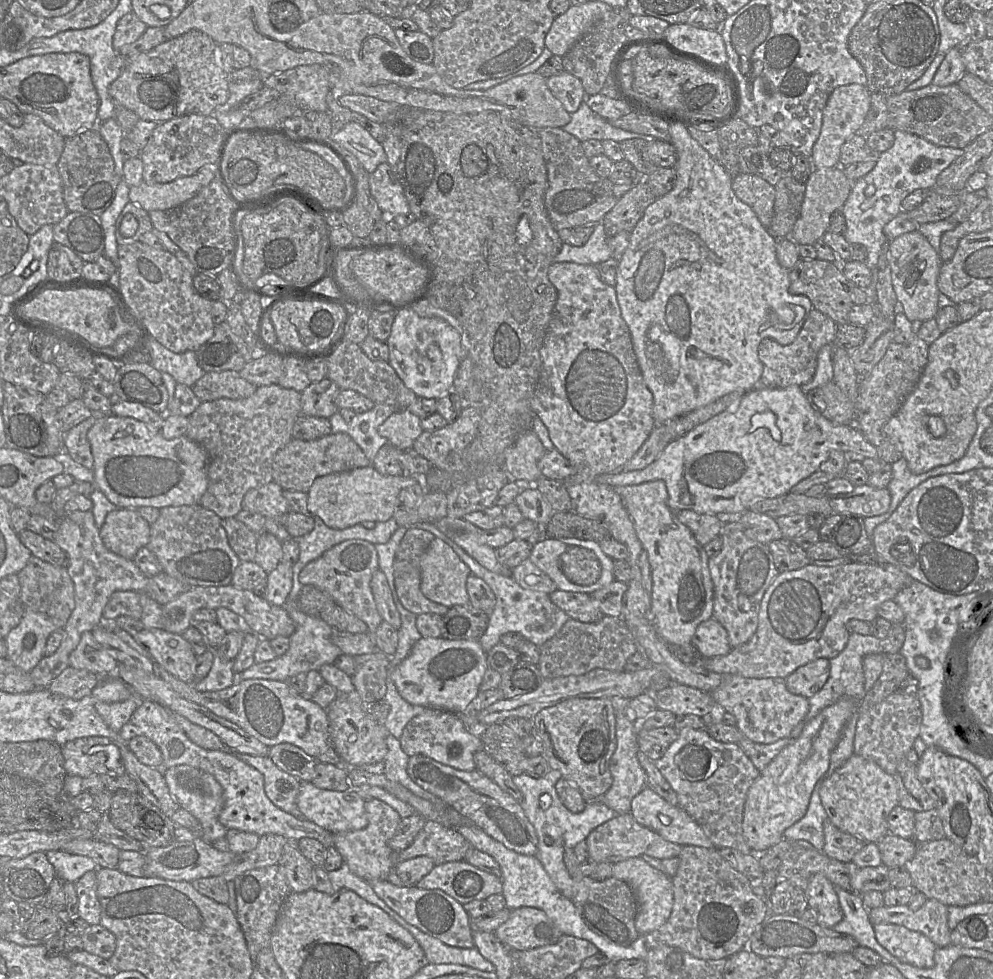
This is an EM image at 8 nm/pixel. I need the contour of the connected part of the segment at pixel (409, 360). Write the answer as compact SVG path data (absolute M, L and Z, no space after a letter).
M412 308L397 310L386 344L389 364L417 397L438 399L453 389L462 351L460 336L448 322L438 317L419 316Z

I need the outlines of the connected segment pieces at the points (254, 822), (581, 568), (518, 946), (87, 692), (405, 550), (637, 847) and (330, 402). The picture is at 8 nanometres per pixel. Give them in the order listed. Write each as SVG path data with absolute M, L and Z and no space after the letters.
M135 694L122 702L105 703L94 700L94 706L105 724L114 734L118 734L122 742L127 743L135 736L145 736L153 741L162 753L163 771L174 766L188 765L213 775L223 788L224 806L219 815L219 822L226 829L255 833L259 837L277 834L293 842L302 838L314 838L326 848L334 847L334 834L312 821L297 818L272 803L265 793L264 777L257 769L233 753L207 750L193 743L171 717L171 711L166 707L152 701L140 700Z
M577 545L562 552L558 567L570 582L580 586L591 585L600 576L600 564L595 555Z
M521 907L511 910L509 918L494 932L496 938L510 952L522 952L555 944L563 935L551 919L540 909Z
M68 666L63 672L50 684L48 690L55 695L59 695L62 697L74 699L74 700L81 700L86 696L91 696L91 692L93 688L100 682L100 678L106 677L99 677L87 670L80 670Z
M407 528L394 556L393 575L402 606L415 615L433 613L444 616L449 607L426 598L421 592L420 558L435 536L429 531Z
M630 813L618 814L616 817L599 825L587 837L589 858L596 863L615 864L629 858L647 855L659 860L678 857L682 846L667 841L653 830L640 825Z
M327 377L310 383L301 392L301 414L329 419L338 411L335 398L339 391L339 387Z

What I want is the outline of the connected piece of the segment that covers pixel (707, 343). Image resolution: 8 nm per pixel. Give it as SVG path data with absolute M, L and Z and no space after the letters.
M670 123L669 126L670 143L677 154L677 161L673 166L676 171L676 182L670 192L655 199L646 208L642 218L630 231L629 244L618 261L614 286L644 382L653 395L653 418L656 425L706 406L730 392L748 392L760 385L763 365L758 356L758 347L761 341L769 338L781 345L792 343L814 308L806 296L790 293L790 270L784 269L777 260L776 240L761 224L755 212L735 195L732 188L733 179L723 166L691 136L687 127L680 123Z

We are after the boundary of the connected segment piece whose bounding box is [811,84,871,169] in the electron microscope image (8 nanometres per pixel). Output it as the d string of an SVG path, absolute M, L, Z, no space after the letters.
M860 84L842 85L830 94L823 111L823 122L820 135L815 142L811 161L815 169L827 169L839 166L842 145L859 129L870 109L870 91Z

